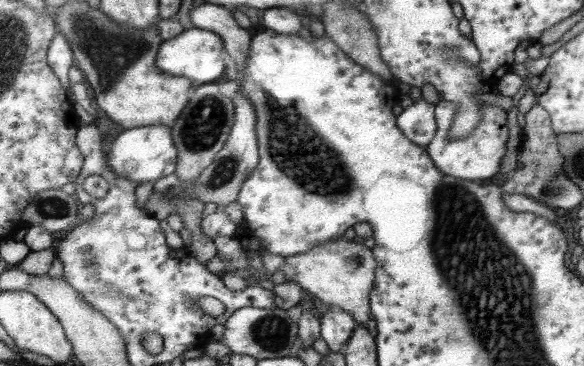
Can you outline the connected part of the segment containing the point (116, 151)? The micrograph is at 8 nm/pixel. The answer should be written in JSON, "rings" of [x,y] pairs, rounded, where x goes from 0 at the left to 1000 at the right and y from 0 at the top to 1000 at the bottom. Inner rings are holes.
{"rings":[[[259,342],[211,358],[190,391],[183,443],[199,467],[200,484],[217,486],[235,503],[269,497],[295,478],[307,448],[307,413],[295,374],[295,352],[279,342]]]}

